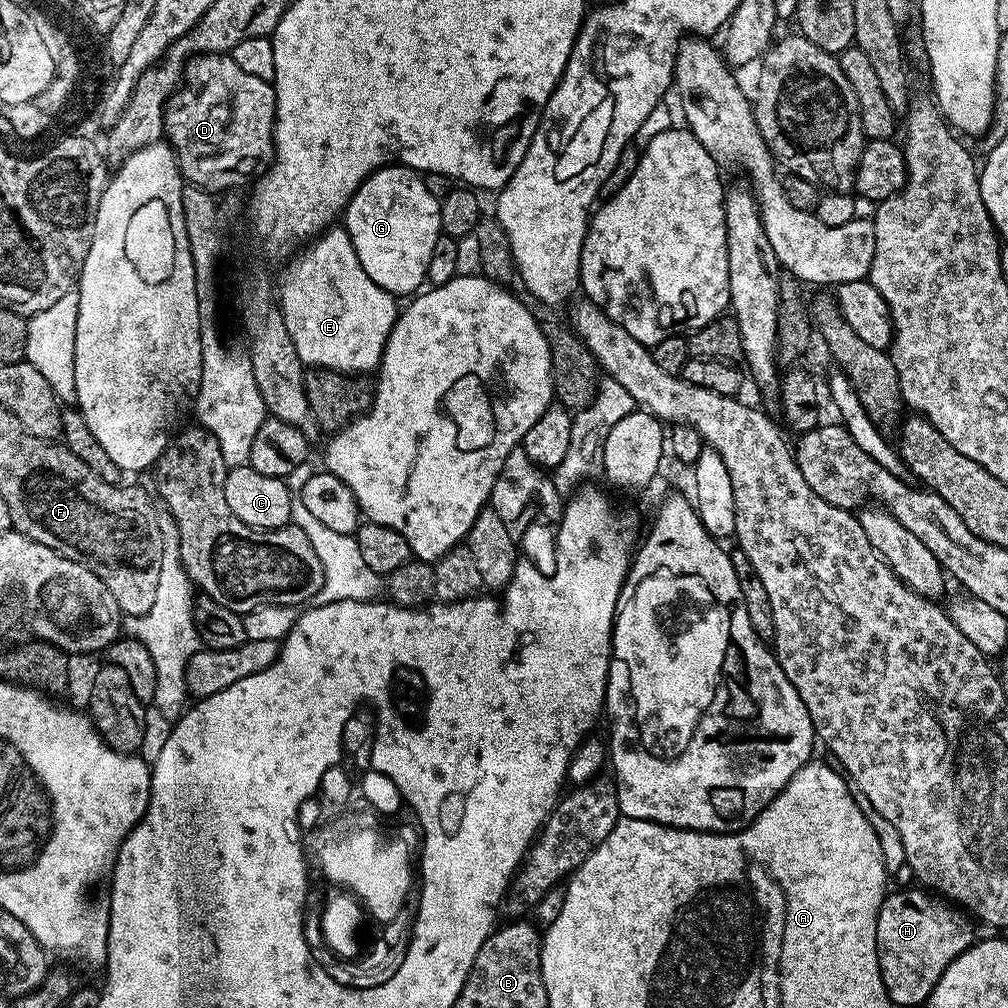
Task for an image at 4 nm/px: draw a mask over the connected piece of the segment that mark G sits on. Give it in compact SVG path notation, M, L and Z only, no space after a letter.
M385 166L371 172L344 209L342 224L354 242L362 270L382 290L404 298L425 283L426 266L442 229L440 201L426 190L421 173L403 166Z

